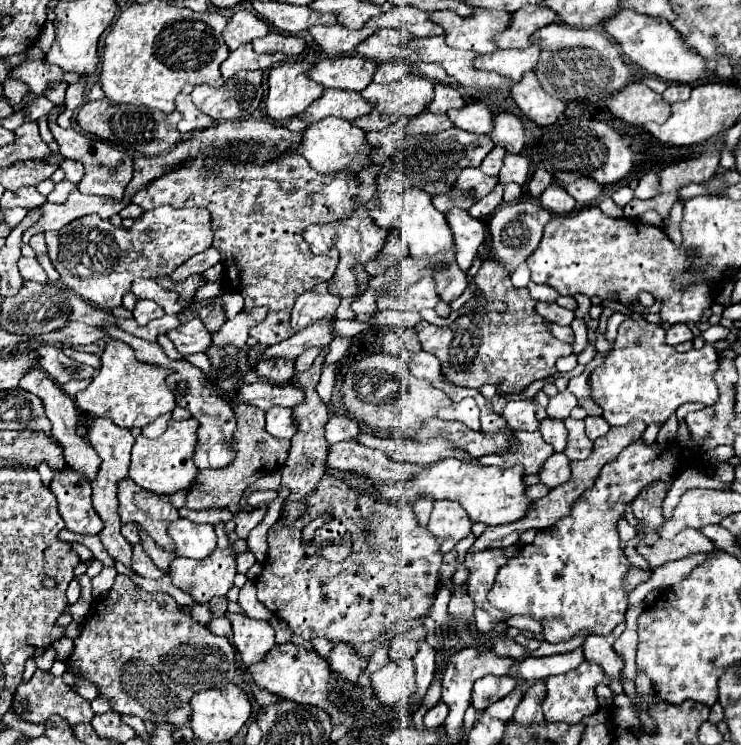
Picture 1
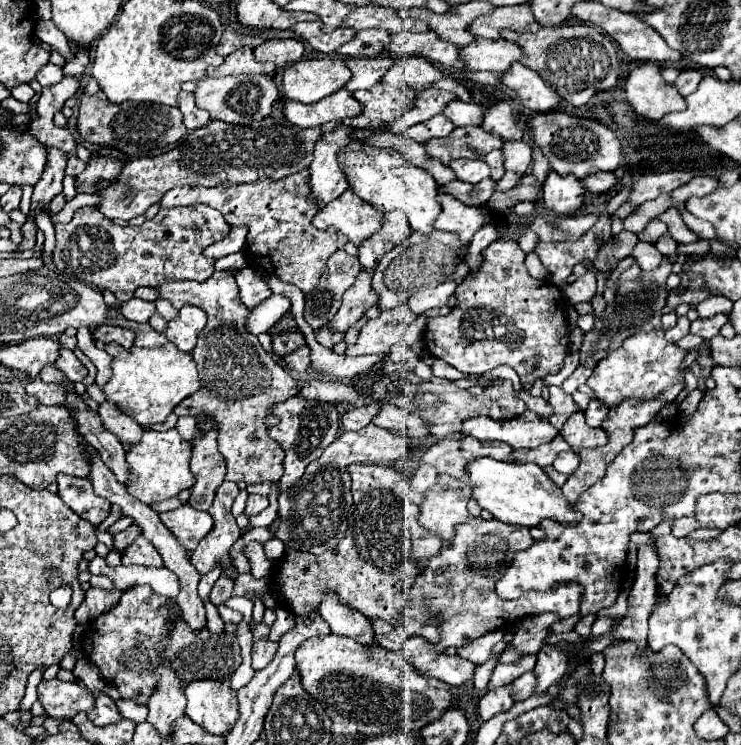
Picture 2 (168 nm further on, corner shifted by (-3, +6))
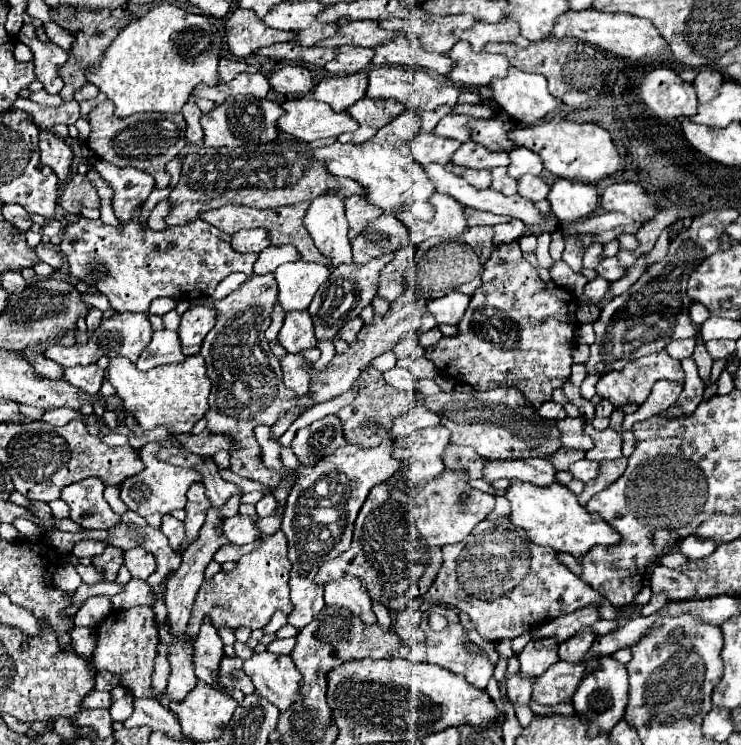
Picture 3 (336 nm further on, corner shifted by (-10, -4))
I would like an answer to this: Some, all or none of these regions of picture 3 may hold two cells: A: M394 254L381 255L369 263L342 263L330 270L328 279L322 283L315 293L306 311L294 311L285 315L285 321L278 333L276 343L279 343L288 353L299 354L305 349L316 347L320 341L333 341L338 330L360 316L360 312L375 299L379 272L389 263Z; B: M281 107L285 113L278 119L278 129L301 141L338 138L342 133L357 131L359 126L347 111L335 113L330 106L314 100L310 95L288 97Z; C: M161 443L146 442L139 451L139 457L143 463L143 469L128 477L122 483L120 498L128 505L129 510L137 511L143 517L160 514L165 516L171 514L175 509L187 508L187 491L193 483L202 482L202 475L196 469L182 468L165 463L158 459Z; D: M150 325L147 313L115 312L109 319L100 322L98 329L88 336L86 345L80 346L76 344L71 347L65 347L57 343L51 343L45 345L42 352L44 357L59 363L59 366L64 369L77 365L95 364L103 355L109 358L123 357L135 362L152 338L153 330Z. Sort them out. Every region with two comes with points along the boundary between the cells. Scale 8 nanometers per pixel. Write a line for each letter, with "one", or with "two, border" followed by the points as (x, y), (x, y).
A: two, border (307, 310), (311, 319), (314, 338), (318, 342)
B: one
C: one
D: one

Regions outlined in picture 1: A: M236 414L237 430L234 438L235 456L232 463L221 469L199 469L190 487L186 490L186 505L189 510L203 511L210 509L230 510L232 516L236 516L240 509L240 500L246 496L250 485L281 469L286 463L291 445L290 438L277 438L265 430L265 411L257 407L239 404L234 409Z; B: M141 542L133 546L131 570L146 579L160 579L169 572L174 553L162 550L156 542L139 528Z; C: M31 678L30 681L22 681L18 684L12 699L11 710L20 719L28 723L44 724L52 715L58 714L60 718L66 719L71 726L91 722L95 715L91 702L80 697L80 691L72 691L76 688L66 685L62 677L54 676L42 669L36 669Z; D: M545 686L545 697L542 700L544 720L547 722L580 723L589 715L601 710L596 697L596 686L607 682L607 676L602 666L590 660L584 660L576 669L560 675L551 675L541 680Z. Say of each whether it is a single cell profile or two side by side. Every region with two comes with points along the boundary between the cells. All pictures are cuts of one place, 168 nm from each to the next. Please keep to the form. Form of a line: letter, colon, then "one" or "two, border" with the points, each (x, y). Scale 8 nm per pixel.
A: one
B: two, border (141, 542), (143, 550), (164, 573)
C: one
D: one

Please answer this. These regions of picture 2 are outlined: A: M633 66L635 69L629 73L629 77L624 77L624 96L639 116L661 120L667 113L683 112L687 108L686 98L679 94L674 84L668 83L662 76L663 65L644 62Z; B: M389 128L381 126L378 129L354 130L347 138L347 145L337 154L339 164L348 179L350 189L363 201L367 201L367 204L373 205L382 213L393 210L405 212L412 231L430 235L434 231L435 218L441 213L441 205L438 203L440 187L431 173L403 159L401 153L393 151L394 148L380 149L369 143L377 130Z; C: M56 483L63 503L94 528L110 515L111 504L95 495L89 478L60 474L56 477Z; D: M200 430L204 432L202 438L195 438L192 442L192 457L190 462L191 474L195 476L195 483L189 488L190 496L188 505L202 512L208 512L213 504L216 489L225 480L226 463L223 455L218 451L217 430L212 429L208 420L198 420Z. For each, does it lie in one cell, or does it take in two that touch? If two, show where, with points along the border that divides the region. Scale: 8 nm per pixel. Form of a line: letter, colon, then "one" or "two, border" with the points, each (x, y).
A: one
B: one
C: one
D: one

